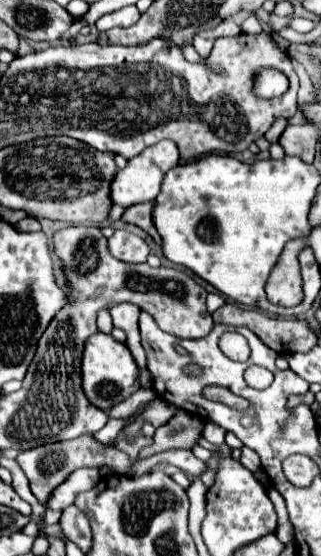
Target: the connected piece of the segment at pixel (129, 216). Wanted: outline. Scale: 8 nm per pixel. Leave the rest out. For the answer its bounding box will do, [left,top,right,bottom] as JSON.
[122,201,160,243]

